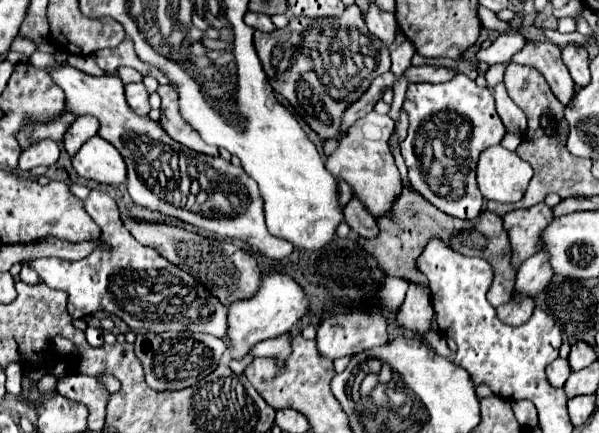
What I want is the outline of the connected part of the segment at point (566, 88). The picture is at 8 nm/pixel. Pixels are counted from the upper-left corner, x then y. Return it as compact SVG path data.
M528 40L528 46L524 46L524 50L520 50L520 54L516 54L516 58L512 60L514 64L526 64L532 66L536 70L540 70L546 78L546 82L550 84L552 92L556 94L556 98L562 104L568 104L572 94L574 94L574 82L560 58L560 48L556 44L548 44L548 52L540 48L538 42Z

